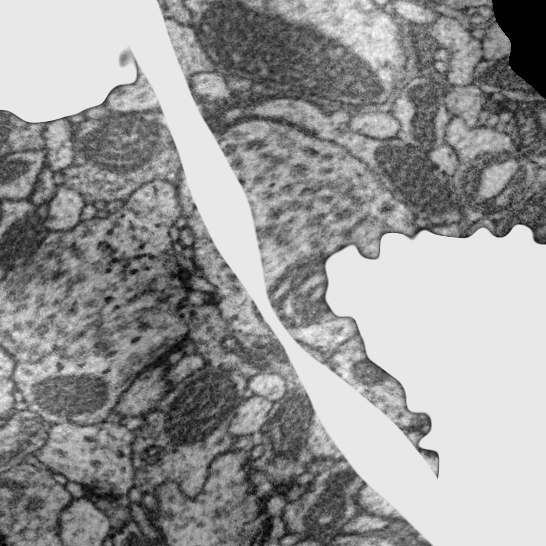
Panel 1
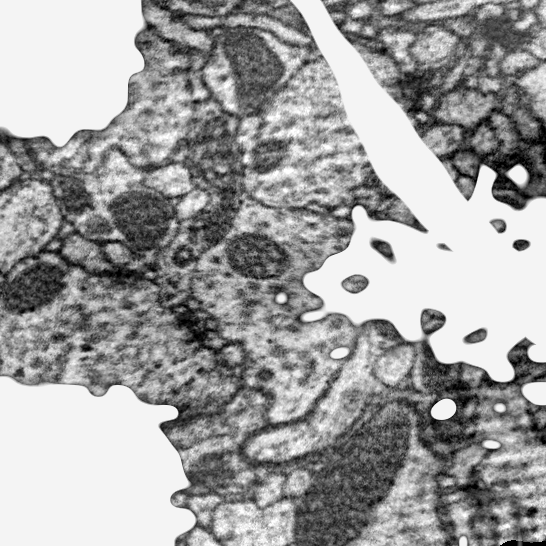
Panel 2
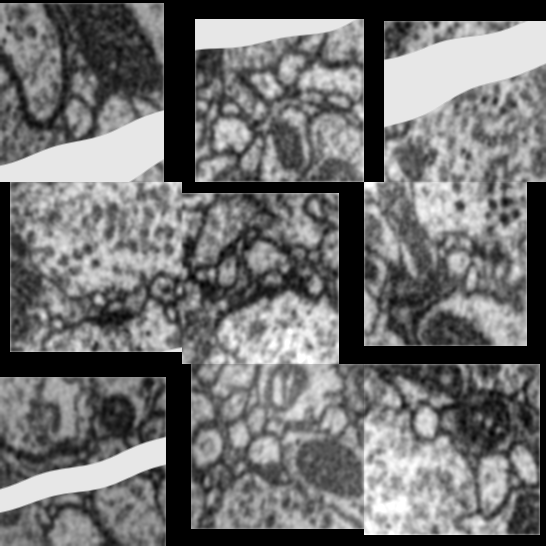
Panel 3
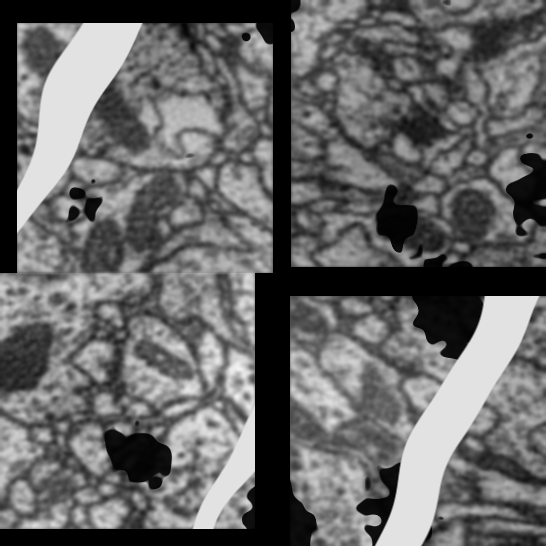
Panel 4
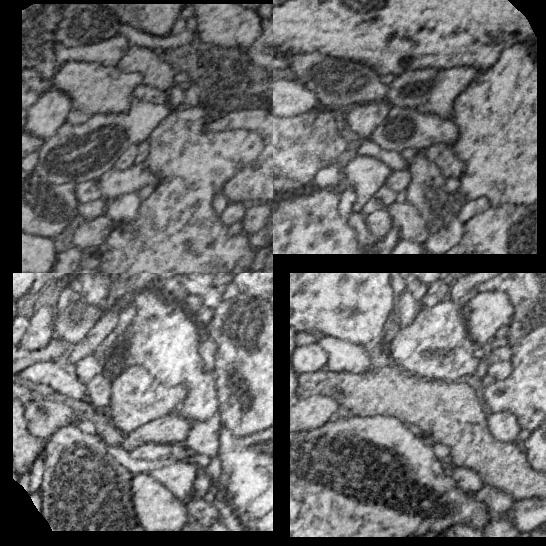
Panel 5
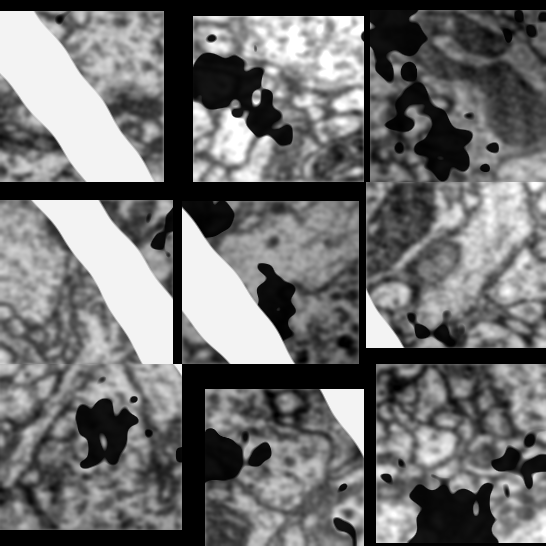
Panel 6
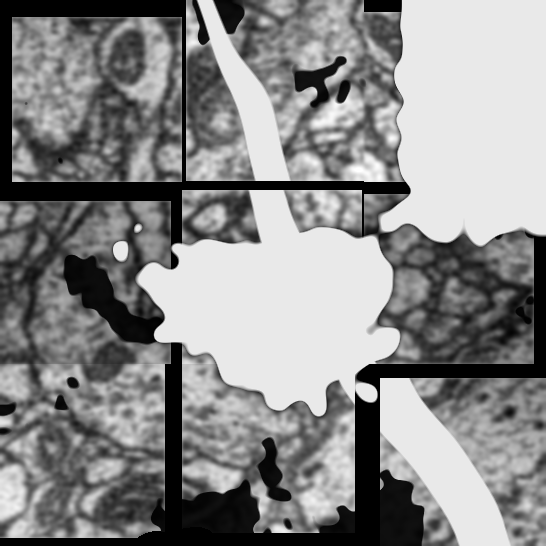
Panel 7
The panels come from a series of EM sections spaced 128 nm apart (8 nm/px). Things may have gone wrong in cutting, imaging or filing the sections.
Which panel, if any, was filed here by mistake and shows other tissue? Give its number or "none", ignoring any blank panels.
none

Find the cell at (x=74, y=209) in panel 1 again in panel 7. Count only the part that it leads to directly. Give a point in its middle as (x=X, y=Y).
(x=6, y=498)

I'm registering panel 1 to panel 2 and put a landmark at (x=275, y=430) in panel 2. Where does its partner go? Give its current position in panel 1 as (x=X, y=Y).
(x=228, y=129)

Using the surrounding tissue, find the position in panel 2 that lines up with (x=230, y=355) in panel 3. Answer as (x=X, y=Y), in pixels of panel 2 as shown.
(x=297, y=70)

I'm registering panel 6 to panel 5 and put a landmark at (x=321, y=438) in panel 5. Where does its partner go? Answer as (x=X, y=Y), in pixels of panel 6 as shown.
(x=393, y=269)

